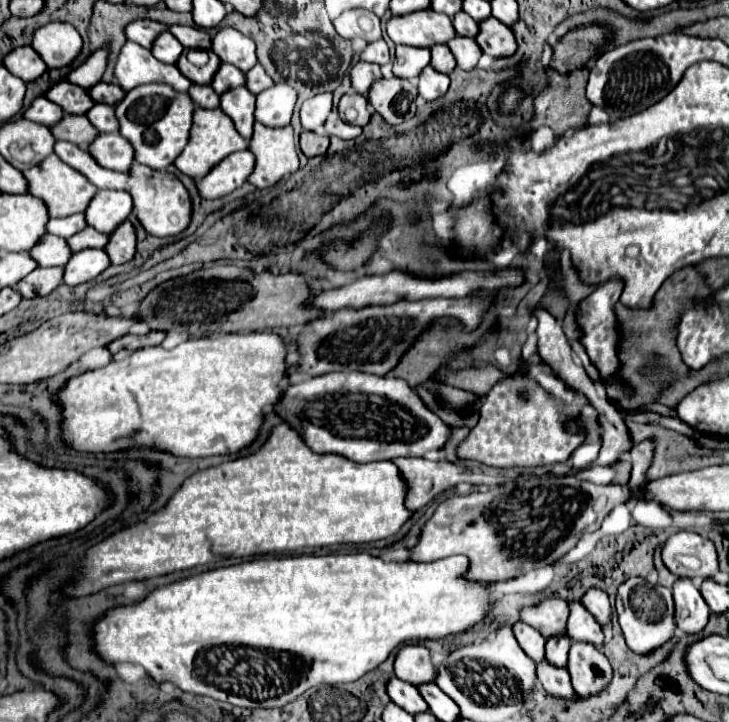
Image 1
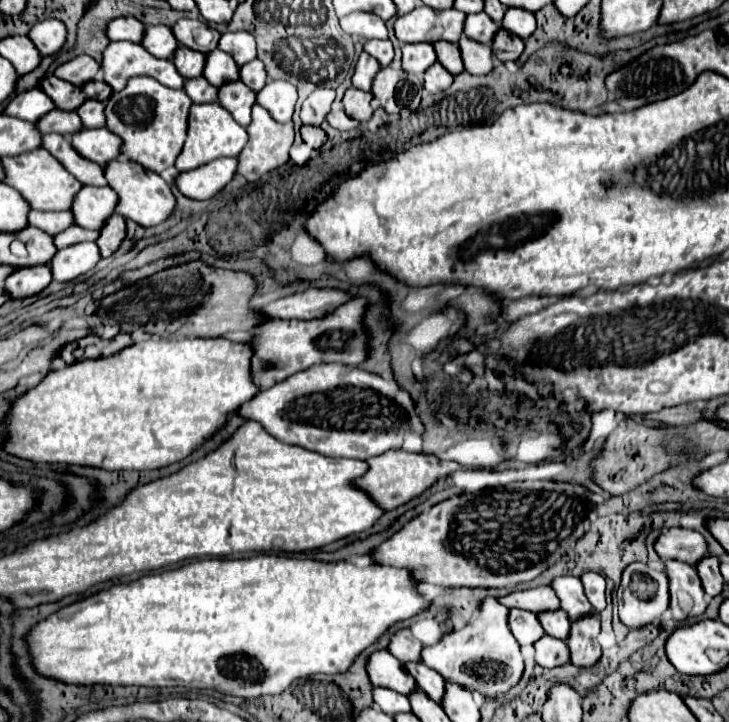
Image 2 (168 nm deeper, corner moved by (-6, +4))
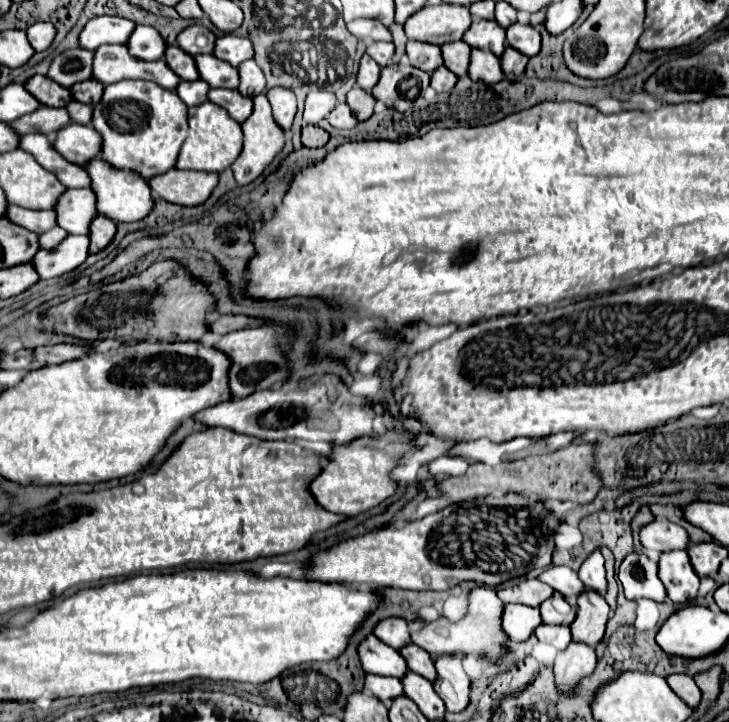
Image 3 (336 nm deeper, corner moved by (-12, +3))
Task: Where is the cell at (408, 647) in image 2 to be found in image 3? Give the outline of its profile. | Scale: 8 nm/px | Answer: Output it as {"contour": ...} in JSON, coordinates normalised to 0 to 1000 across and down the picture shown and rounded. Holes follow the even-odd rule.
{"contour":[[[527,856],[527,859],[521,859],[513,870],[513,881],[519,881],[527,892],[532,892],[543,900],[562,889],[560,864],[557,864],[554,856]]]}

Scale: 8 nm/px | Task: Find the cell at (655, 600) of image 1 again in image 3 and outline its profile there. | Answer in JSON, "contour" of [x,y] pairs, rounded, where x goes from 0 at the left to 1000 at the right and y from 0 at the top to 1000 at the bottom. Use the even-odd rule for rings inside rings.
{"contour":[[[864,765],[853,776],[848,789],[848,803],[853,806],[861,831],[872,828],[892,828],[900,834],[914,831],[914,814],[903,801],[900,778],[881,765]]]}

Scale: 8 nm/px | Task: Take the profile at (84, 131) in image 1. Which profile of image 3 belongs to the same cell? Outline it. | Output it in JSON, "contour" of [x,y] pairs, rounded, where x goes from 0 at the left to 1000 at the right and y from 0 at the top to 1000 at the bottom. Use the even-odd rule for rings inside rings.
{"contour":[[[58,147],[41,158],[27,161],[25,166],[14,169],[16,180],[25,186],[38,186],[38,183],[55,183],[63,188],[74,188],[82,177],[88,177],[96,169],[93,152],[91,150],[69,150]]]}

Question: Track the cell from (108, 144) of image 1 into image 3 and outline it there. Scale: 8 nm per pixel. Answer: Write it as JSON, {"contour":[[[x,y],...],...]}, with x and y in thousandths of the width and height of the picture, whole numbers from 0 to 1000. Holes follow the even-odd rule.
{"contour":[[[96,169],[80,180],[71,205],[77,205],[93,224],[110,230],[137,213],[137,186],[132,186],[126,175]]]}

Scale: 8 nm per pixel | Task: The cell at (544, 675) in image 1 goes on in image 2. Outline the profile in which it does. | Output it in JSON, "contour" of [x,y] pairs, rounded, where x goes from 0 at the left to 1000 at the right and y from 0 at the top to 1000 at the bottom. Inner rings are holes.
{"contour":[[[743,882],[738,891],[733,891],[733,896],[735,896],[735,918],[741,924],[760,927],[782,918],[782,902],[776,896],[776,888]]]}

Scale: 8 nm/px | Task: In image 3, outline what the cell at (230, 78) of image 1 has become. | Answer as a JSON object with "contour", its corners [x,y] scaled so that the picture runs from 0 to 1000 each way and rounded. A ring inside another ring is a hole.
{"contour":[[[274,75],[266,80],[266,86],[269,86],[274,108],[288,122],[324,122],[326,119],[324,94],[307,89],[305,83],[296,83],[291,75],[280,75],[280,78]]]}

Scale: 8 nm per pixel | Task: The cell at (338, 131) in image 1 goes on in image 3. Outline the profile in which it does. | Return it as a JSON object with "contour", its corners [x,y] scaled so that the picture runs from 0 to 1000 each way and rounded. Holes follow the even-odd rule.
{"contour":[[[477,114],[469,119],[469,125],[464,127],[464,144],[461,144],[461,150],[453,155],[453,161],[450,161],[450,169],[458,175],[458,177],[486,177],[488,172],[491,172],[491,166],[486,163],[486,158],[480,155],[480,150],[477,150],[477,144],[475,144],[475,125],[480,125],[480,119],[477,119]]]}

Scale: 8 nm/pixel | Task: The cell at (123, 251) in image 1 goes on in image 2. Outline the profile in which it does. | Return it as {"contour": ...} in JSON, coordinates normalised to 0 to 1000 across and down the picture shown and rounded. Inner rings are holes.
{"contour":[[[156,295],[148,306],[145,314],[137,317],[137,328],[134,328],[134,342],[140,356],[151,356],[154,350],[159,350],[167,339],[167,334],[173,331],[173,303],[162,295]]]}

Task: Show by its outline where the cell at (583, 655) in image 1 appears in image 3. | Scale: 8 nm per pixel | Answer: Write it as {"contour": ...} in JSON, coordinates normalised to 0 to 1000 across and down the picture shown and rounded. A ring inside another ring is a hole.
{"contour":[[[804,814],[801,820],[793,823],[790,839],[793,839],[793,850],[790,850],[790,859],[782,864],[785,884],[801,886],[804,892],[812,892],[812,895],[820,892],[829,881],[829,870],[837,850],[837,842],[829,825],[818,817]]]}

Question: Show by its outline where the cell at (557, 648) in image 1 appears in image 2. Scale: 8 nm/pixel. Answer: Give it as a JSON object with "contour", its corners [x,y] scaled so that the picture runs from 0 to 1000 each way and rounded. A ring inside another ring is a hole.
{"contour":[[[771,843],[743,849],[741,863],[743,863],[749,880],[754,880],[754,882],[763,882],[771,888],[776,888],[782,882],[782,860],[776,857],[776,849]]]}

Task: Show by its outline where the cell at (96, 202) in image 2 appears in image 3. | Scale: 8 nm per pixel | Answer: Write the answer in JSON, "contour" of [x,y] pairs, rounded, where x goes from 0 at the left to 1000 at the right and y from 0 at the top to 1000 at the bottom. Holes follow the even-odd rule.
{"contour":[[[123,260],[110,263],[88,263],[77,283],[77,310],[88,316],[93,324],[121,324],[121,310],[126,299],[132,299],[132,277]]]}

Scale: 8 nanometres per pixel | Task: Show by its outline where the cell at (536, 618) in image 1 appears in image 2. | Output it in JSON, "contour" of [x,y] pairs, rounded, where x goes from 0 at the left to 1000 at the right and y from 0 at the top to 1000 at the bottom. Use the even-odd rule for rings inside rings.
{"contour":[[[735,813],[735,816],[719,816],[700,821],[689,830],[683,830],[694,841],[711,841],[722,843],[730,849],[743,849],[743,846],[763,846],[768,843],[768,830],[763,827],[757,813]]]}

